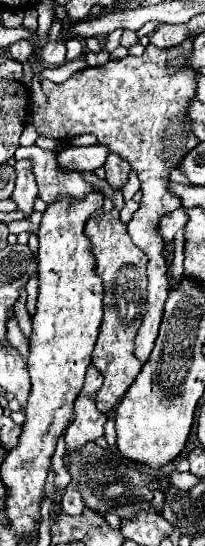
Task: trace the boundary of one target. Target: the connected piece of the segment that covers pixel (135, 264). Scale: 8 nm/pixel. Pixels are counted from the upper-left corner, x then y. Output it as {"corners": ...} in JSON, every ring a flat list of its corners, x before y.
{"corners":[[113,208,107,214,101,212,101,216,89,218,85,224,85,232,93,242,95,252,95,264,97,272,103,278,103,322,99,328,99,336,93,348,93,364,103,372,103,386,97,392,97,408,105,414,109,414,117,402,123,398,127,388,137,378,143,364,133,354,133,338,139,328,139,320,143,318,145,308,145,296,147,296,147,256,143,256,143,250,137,248,127,232,127,224,120,220,120,212]]}

